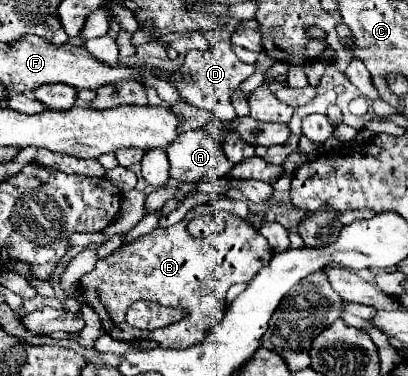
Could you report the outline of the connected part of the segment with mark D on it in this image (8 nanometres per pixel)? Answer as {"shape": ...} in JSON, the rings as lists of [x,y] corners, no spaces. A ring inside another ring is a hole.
{"shape":[[[230,41],[217,44],[220,45],[212,46],[212,51],[188,51],[184,65],[174,71],[176,75],[172,77],[172,85],[178,89],[180,97],[184,97],[188,103],[210,111],[214,117],[222,121],[232,121],[236,119],[236,113],[230,103],[230,95],[242,81],[246,81],[254,73],[254,65],[242,63],[234,55]]]}

